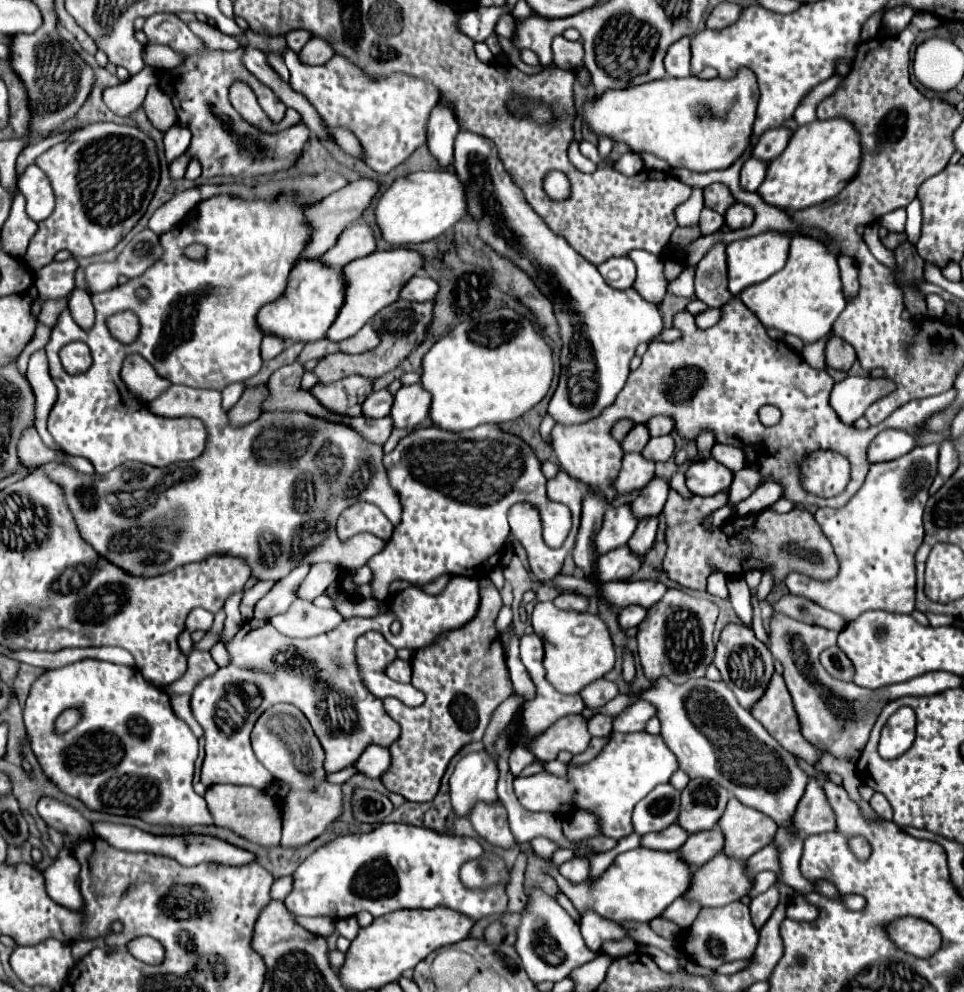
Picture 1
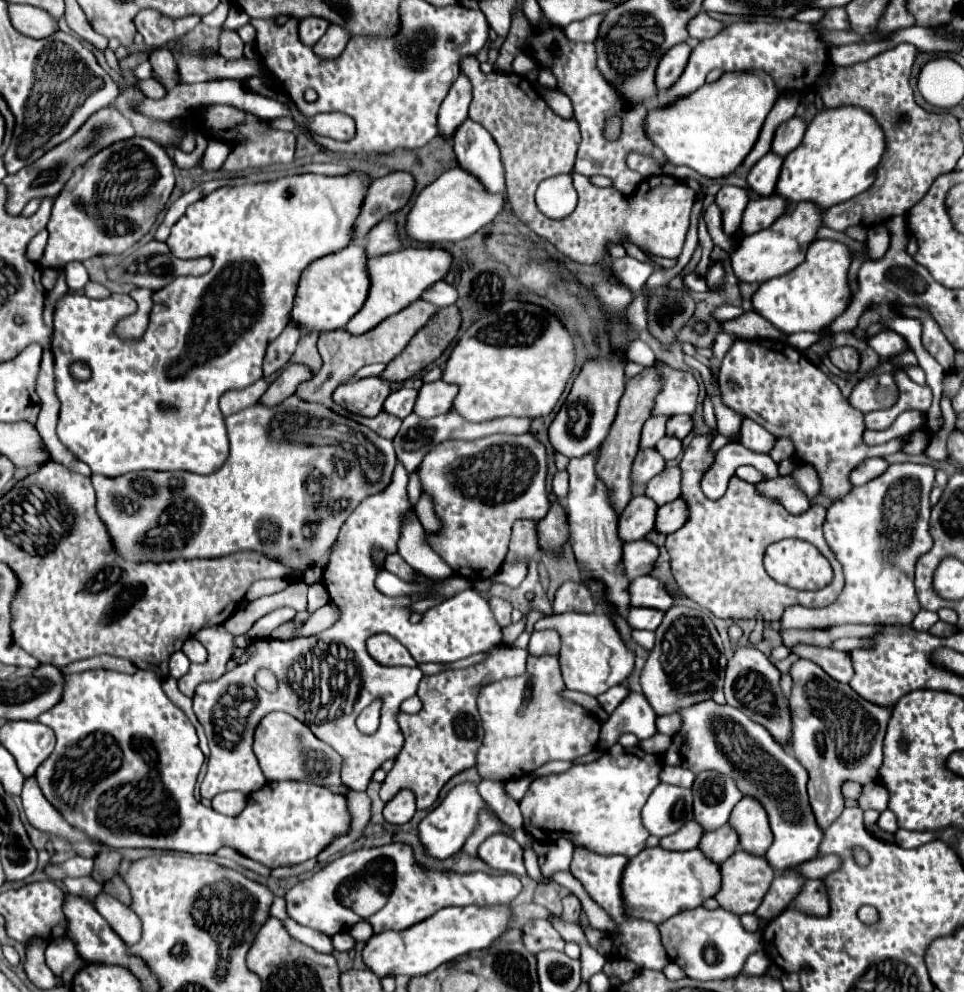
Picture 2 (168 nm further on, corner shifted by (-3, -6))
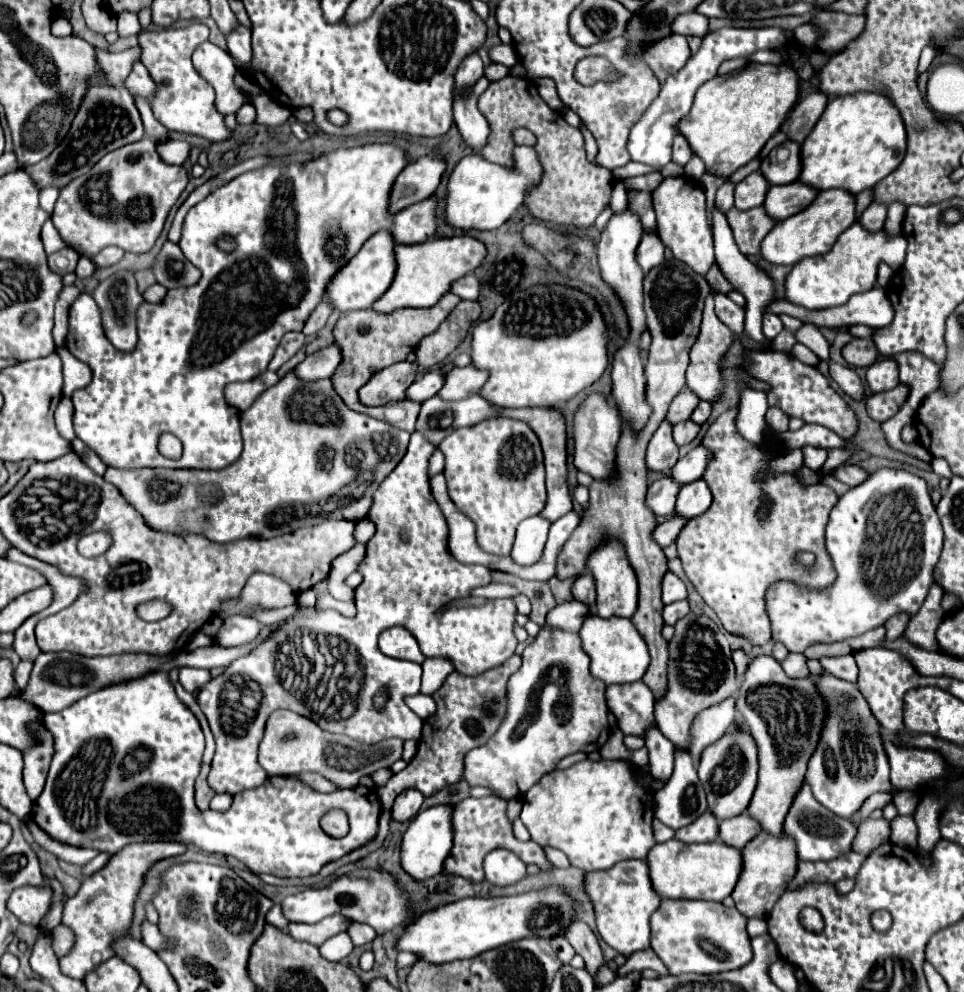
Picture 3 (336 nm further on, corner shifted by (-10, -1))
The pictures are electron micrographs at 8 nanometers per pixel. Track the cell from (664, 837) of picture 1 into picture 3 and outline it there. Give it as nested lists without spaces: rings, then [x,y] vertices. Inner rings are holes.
[[[706,812],[696,822],[692,822],[688,828],[676,830],[676,838],[686,844],[714,842],[714,840],[718,840],[718,826],[720,826],[720,822],[712,816],[712,812]]]

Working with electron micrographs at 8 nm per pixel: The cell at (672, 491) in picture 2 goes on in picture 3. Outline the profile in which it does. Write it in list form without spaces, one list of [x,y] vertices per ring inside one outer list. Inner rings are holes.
[[[702,444],[696,446],[694,450],[690,450],[684,458],[680,458],[676,462],[676,466],[670,470],[672,478],[680,484],[688,484],[688,482],[694,482],[698,478],[704,476],[706,472],[706,466],[708,466],[708,458],[710,458],[710,452],[708,448],[704,448]]]

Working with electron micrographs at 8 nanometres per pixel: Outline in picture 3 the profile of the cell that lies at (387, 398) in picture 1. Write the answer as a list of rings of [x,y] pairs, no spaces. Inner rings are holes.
[[[434,368],[434,370],[418,376],[418,380],[408,388],[406,394],[410,400],[424,402],[440,392],[440,388],[444,386],[444,380],[446,380],[446,374],[440,368]]]

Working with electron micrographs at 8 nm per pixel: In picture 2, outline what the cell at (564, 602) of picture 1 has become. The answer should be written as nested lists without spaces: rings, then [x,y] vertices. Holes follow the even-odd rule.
[[[567,581],[559,587],[553,603],[553,613],[567,613],[567,611],[577,611],[577,613],[595,611],[595,601],[585,583]]]

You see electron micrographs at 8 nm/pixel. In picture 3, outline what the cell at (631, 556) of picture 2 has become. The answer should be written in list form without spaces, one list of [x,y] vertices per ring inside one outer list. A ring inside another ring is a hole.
[[[674,514],[674,518],[664,520],[662,524],[656,526],[656,530],[654,530],[654,540],[656,540],[662,548],[670,546],[670,544],[678,538],[678,534],[680,534],[680,530],[686,526],[686,522],[688,522],[688,520],[686,520],[684,516]]]

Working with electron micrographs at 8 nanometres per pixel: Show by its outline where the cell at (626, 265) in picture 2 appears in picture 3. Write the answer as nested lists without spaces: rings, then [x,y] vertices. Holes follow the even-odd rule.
[[[658,230],[644,232],[638,252],[636,252],[636,258],[638,258],[638,264],[642,266],[644,272],[650,272],[654,266],[664,262],[664,244],[658,236]]]

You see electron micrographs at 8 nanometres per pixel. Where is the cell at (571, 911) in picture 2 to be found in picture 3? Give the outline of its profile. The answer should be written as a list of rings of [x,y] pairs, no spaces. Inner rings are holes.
[[[574,922],[564,930],[564,936],[572,944],[578,956],[584,958],[584,966],[588,968],[588,974],[596,974],[600,966],[604,966],[604,954],[602,948],[594,936],[594,932],[584,922]]]

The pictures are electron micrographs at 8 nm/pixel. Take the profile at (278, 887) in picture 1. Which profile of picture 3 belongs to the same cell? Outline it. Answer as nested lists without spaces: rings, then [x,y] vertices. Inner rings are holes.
[[[272,906],[270,908],[270,912],[266,914],[266,924],[272,924],[274,928],[282,928],[284,932],[288,930],[288,920],[284,920],[280,906]]]

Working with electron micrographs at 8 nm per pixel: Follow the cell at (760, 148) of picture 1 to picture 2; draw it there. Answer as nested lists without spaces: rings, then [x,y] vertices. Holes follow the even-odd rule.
[[[793,117],[793,119],[781,123],[775,131],[771,151],[777,153],[779,157],[785,157],[787,153],[791,153],[801,143],[803,133],[805,133],[805,123],[799,117]]]

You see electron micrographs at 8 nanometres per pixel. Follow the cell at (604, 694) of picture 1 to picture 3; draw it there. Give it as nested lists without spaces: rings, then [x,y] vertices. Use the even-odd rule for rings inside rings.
[[[644,682],[614,684],[606,688],[606,702],[624,734],[644,738],[654,722],[654,694]]]

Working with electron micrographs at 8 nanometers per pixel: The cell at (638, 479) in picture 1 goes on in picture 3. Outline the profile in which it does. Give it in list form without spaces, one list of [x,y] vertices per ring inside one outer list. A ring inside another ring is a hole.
[[[664,420],[652,434],[646,450],[646,466],[658,472],[670,472],[678,460],[678,446],[672,438],[672,424]]]

